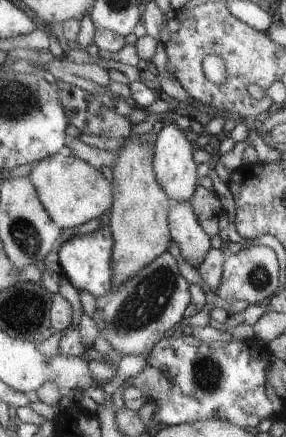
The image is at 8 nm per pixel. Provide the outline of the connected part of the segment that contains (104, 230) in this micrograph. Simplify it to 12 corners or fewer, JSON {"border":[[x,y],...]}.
{"border":[[109,226],[57,249],[61,273],[102,300],[112,290]]}

